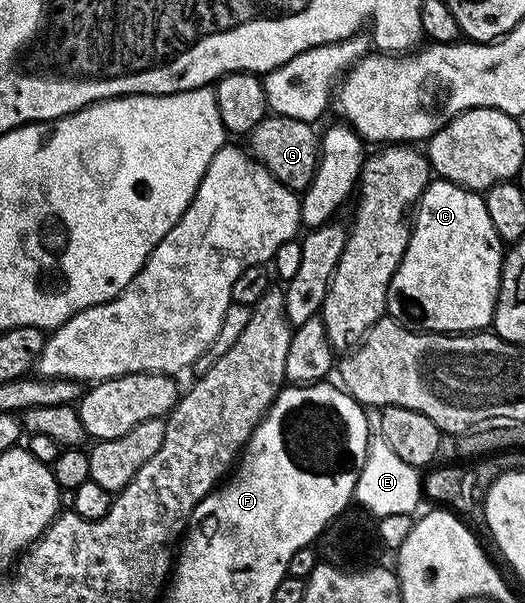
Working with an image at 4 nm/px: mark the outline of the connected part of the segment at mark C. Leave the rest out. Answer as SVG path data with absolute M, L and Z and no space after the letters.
M430 179L411 220L407 250L391 278L387 305L413 303L421 315L420 327L430 334L468 334L488 329L501 285L502 259L503 241L497 236L491 214L487 214L484 195L469 192L449 180Z

